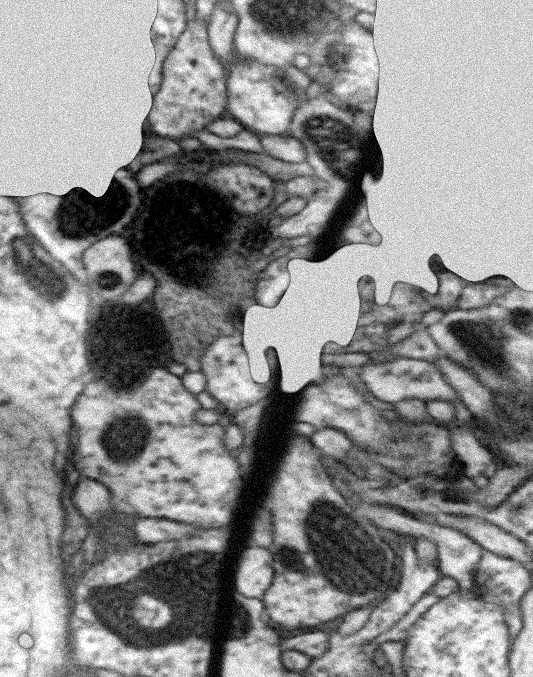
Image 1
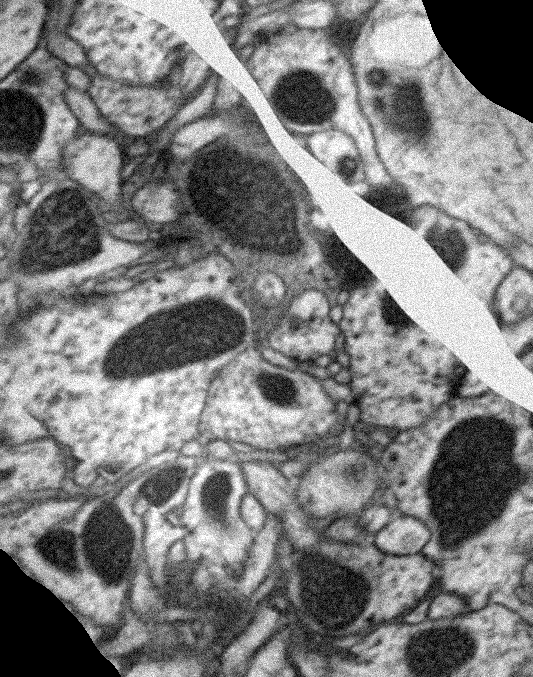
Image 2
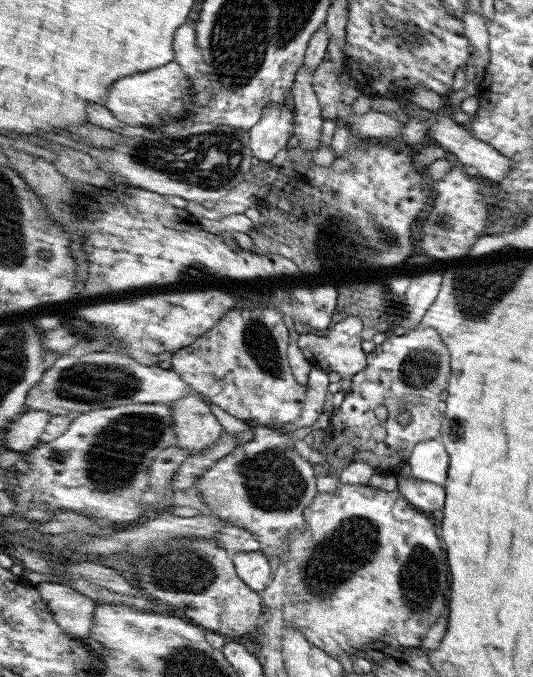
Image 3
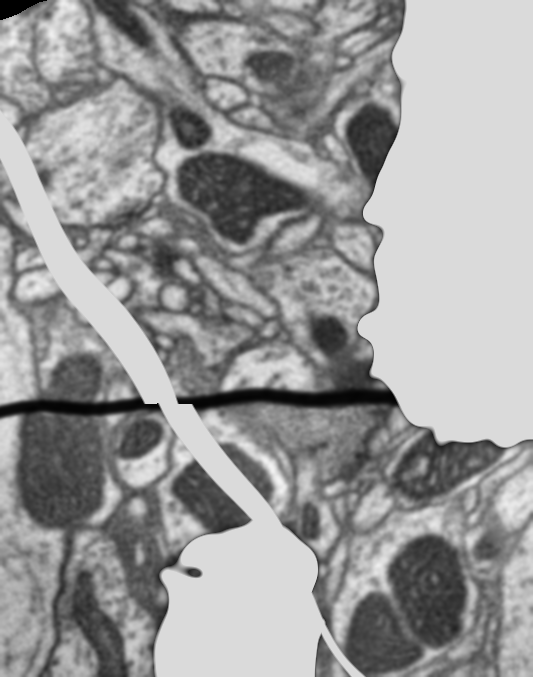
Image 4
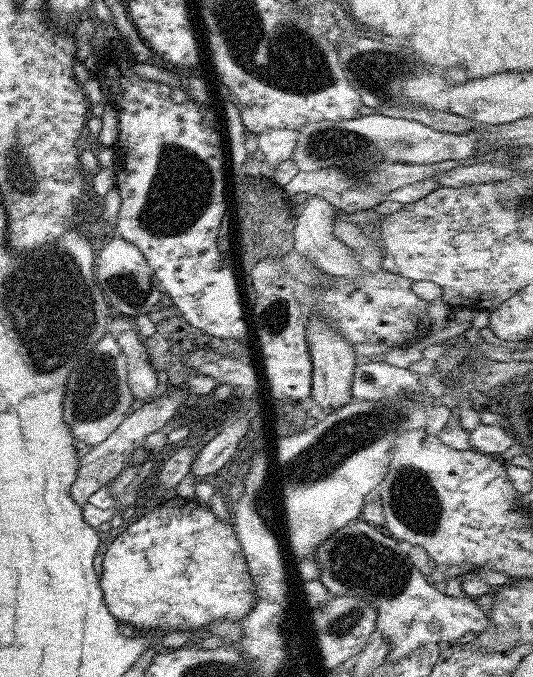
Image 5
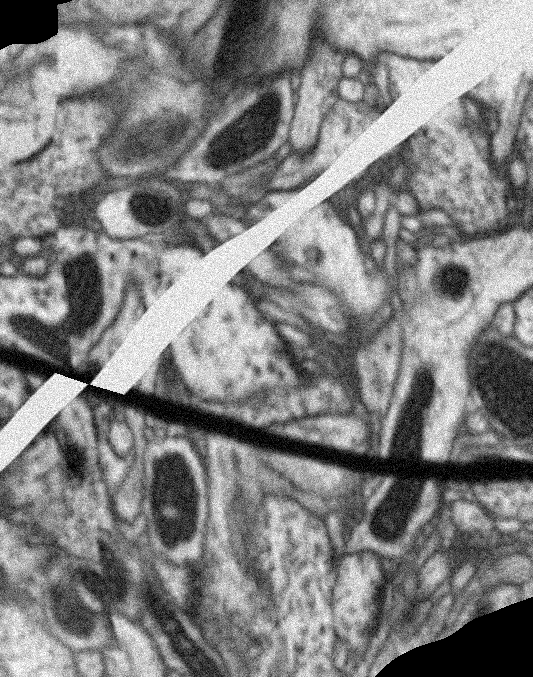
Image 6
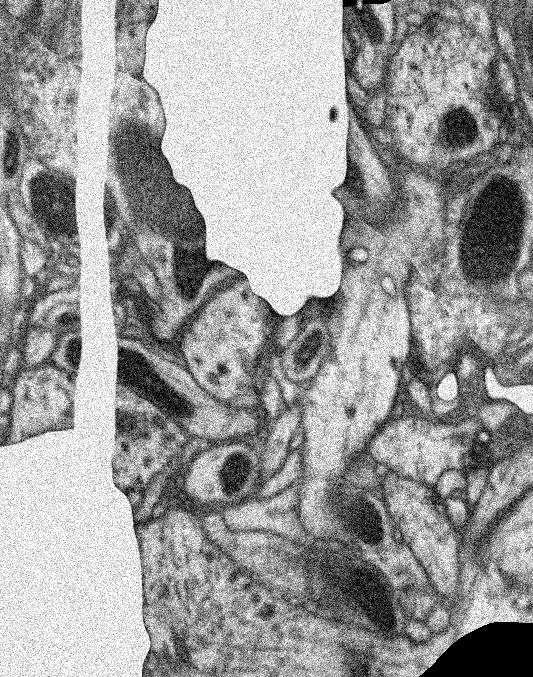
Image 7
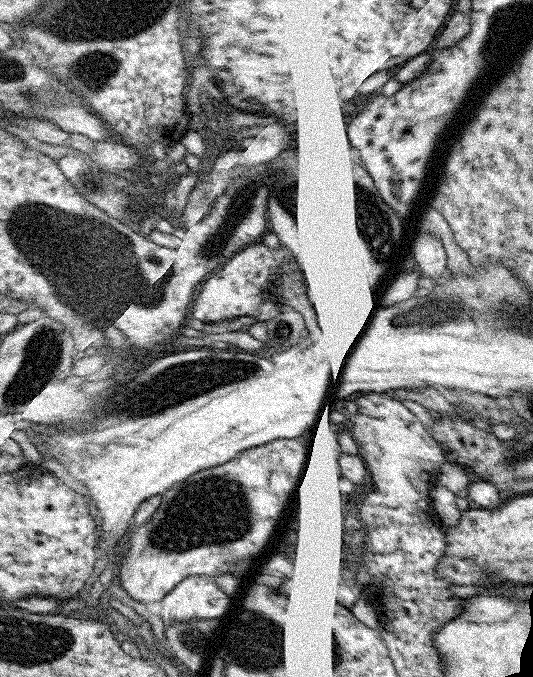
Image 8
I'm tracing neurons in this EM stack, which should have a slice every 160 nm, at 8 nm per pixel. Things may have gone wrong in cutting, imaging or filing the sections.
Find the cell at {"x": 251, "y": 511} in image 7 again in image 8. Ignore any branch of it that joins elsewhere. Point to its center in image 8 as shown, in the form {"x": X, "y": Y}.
{"x": 430, "y": 254}

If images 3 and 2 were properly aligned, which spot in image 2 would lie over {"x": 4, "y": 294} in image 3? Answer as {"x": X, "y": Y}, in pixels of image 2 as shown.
{"x": 26, "y": 496}

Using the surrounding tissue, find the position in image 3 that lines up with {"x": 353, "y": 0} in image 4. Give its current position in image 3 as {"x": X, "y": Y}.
{"x": 53, "y": 610}

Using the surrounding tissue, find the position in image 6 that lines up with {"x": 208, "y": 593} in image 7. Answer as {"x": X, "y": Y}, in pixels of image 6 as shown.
{"x": 87, "y": 123}

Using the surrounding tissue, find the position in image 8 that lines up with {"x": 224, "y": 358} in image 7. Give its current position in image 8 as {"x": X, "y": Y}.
{"x": 277, "y": 277}

